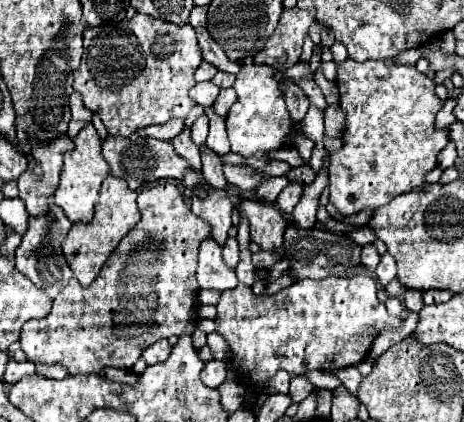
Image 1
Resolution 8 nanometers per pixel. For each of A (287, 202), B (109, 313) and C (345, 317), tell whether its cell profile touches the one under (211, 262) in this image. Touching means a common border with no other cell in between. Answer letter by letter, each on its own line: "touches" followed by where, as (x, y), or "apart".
A: apart
B: touches (197, 262)
C: touches (231, 288)

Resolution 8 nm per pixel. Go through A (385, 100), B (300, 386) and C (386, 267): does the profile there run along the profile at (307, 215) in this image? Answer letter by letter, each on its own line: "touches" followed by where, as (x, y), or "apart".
A: touches (327, 173)
B: apart
C: apart

